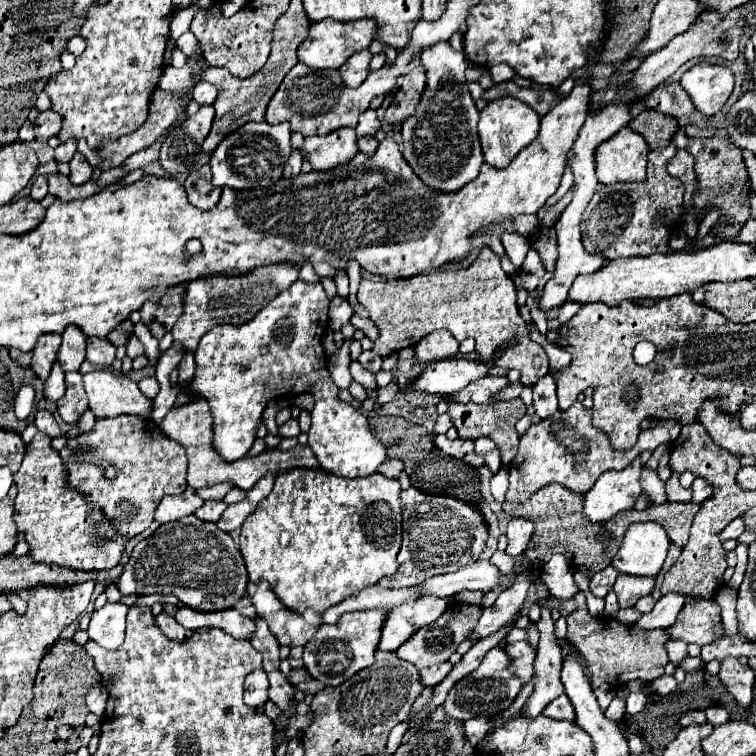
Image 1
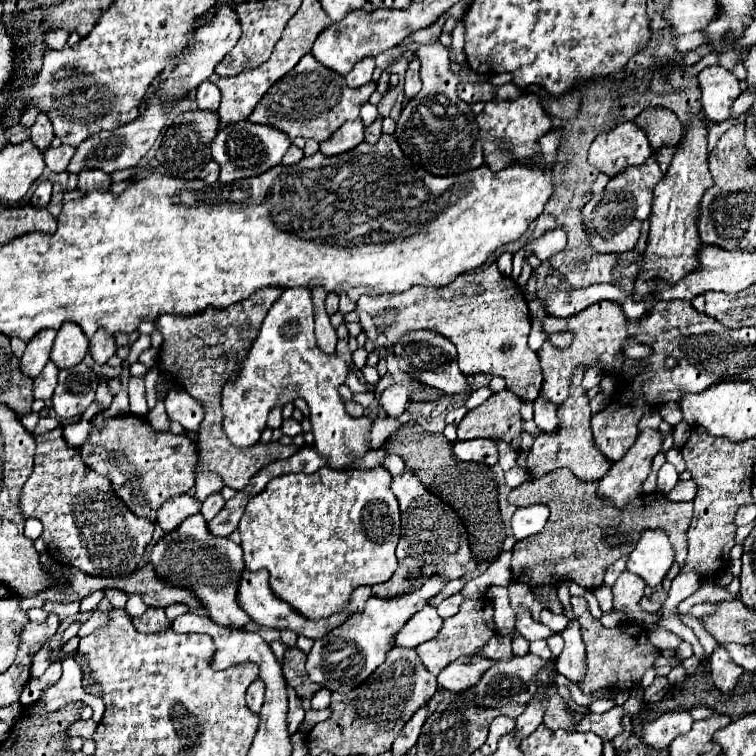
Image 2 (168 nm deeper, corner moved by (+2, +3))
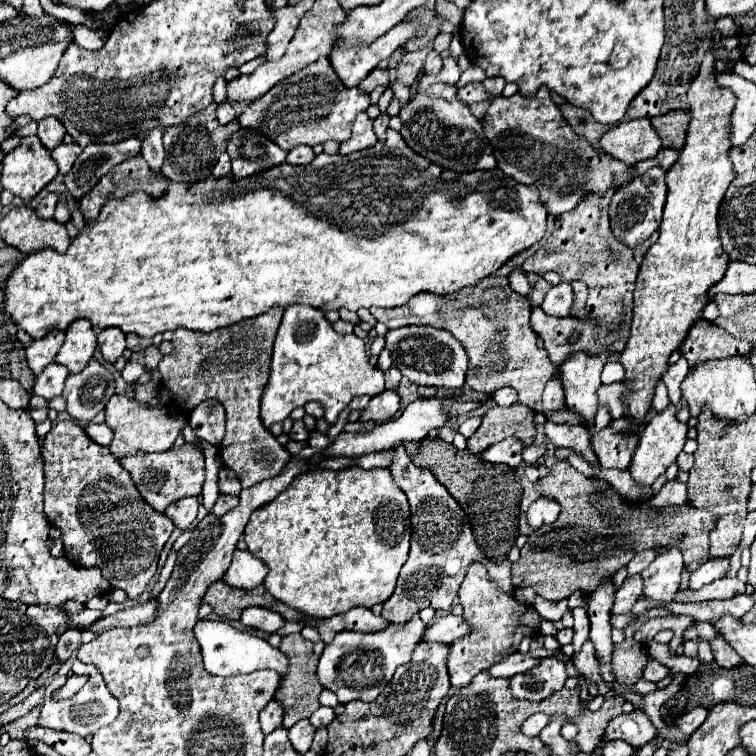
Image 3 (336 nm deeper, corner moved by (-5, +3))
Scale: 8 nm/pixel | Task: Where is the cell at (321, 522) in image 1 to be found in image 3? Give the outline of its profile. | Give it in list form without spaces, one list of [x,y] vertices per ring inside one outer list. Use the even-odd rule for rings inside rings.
[[[352,466],[352,468],[346,468],[346,470],[340,470],[340,472],[334,472],[334,470],[324,470],[324,468],[316,468],[316,470],[308,470],[308,472],[302,472],[298,474],[292,484],[280,492],[272,502],[264,504],[262,508],[254,510],[252,516],[250,516],[250,522],[246,524],[246,530],[244,530],[244,540],[248,544],[248,552],[256,558],[260,558],[268,568],[268,576],[264,580],[264,586],[266,590],[280,602],[284,602],[286,606],[306,614],[306,616],[312,616],[312,618],[330,618],[330,616],[336,616],[336,614],[342,614],[342,612],[348,612],[350,608],[356,608],[356,606],[364,606],[364,608],[372,608],[374,604],[378,602],[384,602],[392,592],[394,592],[394,586],[396,586],[396,578],[398,578],[398,572],[400,568],[404,566],[406,558],[408,558],[408,548],[410,548],[410,508],[408,508],[408,500],[406,500],[406,494],[394,484],[392,480],[392,474],[388,472],[388,468],[374,468],[374,470],[364,470],[360,466]]]

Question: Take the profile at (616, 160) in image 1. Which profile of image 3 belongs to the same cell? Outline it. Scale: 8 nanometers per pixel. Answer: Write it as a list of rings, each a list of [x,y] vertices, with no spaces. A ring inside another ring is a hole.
[[[640,118],[640,120],[620,122],[612,130],[608,130],[600,138],[600,148],[608,156],[624,162],[626,166],[632,166],[640,160],[654,158],[660,152],[662,144],[650,120]]]

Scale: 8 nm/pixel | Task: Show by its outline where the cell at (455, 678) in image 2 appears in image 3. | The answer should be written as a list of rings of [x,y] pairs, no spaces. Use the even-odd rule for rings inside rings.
[[[514,652],[506,658],[502,658],[500,662],[494,662],[490,668],[486,668],[486,672],[490,676],[504,676],[504,678],[510,678],[514,674],[520,674],[520,672],[526,672],[528,668],[532,668],[534,664],[538,664],[538,658],[532,658],[530,654],[520,654],[520,652]]]

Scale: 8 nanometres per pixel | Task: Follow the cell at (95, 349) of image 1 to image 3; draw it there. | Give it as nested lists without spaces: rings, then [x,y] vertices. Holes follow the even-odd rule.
[[[106,328],[98,334],[98,346],[100,352],[104,356],[106,362],[114,364],[122,352],[126,350],[126,340],[124,340],[124,332],[120,332],[120,328]]]

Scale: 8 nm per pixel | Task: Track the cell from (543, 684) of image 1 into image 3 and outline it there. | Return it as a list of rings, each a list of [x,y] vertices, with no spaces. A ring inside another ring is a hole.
[[[534,714],[534,716],[530,716],[530,718],[524,720],[524,724],[520,726],[520,730],[522,730],[526,736],[534,736],[534,734],[538,734],[546,724],[548,724],[548,716],[544,716],[544,714]]]

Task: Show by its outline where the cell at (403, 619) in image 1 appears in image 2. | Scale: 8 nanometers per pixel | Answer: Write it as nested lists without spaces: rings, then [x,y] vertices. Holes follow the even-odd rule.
[[[425,606],[401,628],[397,634],[397,646],[417,648],[417,644],[433,640],[433,636],[437,636],[437,630],[441,630],[441,624],[443,620],[439,618],[437,610],[433,606]]]

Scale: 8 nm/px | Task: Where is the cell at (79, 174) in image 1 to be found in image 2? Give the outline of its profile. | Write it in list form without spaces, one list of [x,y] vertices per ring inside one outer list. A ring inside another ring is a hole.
[[[85,170],[79,174],[79,190],[89,192],[89,190],[109,190],[111,188],[111,176],[105,174],[103,170]]]

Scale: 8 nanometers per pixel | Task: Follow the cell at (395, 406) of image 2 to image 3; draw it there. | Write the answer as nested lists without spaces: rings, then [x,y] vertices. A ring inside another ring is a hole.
[[[384,390],[382,394],[372,396],[360,420],[372,420],[372,422],[390,420],[392,416],[398,414],[398,410],[400,410],[400,394],[394,390]]]

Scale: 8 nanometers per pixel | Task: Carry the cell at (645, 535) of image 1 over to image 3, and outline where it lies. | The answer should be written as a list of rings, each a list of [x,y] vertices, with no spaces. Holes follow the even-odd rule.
[[[676,546],[658,550],[658,556],[642,572],[644,596],[656,602],[672,602],[682,578],[682,552]]]

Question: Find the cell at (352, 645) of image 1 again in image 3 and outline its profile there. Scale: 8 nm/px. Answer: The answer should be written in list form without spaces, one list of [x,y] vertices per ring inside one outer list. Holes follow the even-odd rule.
[[[418,614],[404,624],[388,624],[378,632],[338,632],[332,644],[326,644],[320,656],[316,670],[318,680],[324,688],[332,690],[338,696],[340,704],[346,704],[350,700],[372,702],[390,682],[394,670],[410,660],[410,654],[420,642],[422,632],[424,622]]]

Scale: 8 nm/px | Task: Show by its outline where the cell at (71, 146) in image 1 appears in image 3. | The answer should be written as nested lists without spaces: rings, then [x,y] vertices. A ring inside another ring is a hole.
[[[72,142],[72,144],[60,144],[58,148],[52,150],[52,158],[56,160],[58,170],[60,170],[62,174],[68,174],[70,168],[72,168],[72,164],[74,164],[74,160],[78,158],[80,152],[82,152],[82,148],[76,146],[74,142]]]

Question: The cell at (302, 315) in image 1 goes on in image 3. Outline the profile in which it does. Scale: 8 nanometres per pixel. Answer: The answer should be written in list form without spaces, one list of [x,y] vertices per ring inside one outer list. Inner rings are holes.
[[[292,304],[284,310],[282,324],[274,340],[274,352],[270,362],[270,378],[260,398],[260,420],[264,428],[282,422],[290,412],[306,402],[314,400],[324,406],[328,424],[334,424],[338,414],[358,394],[380,394],[386,390],[384,374],[372,368],[366,356],[366,346],[356,334],[340,336],[326,320],[320,308]]]

